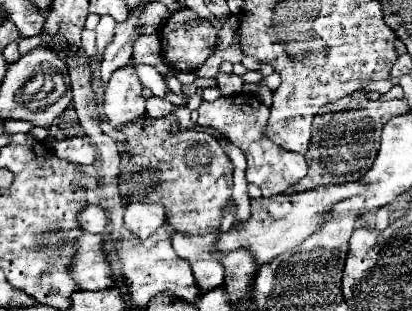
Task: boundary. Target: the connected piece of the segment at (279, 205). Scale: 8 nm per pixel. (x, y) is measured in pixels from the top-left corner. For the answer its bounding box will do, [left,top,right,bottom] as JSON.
[217,183,363,265]

